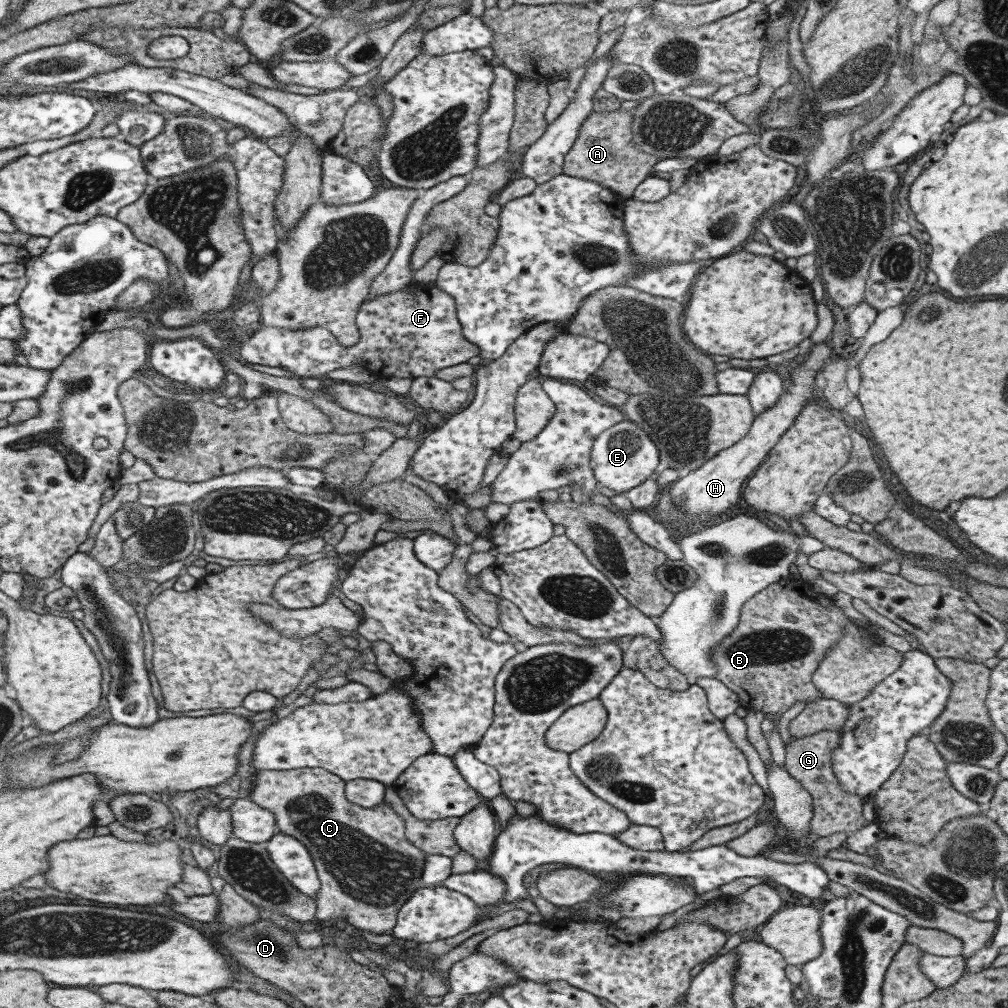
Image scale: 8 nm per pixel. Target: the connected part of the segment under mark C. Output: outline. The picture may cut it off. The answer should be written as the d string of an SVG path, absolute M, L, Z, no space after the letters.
M298 768L290 771L256 771L255 779L252 782L251 789L248 792L248 798L257 806L268 810L273 816L276 827L279 832L292 836L296 841L301 842L311 856L317 878L320 882L319 891L316 892L314 902L316 903L314 918L317 921L322 920L346 920L359 931L370 932L371 934L389 933L395 926L396 914L398 908L413 894L413 891L421 887L421 871L424 863L424 856L427 855L415 848L404 835L404 822L391 810L384 802L380 802L373 808L361 808L352 802L349 802L344 795L344 781L338 776L327 772L325 769Z

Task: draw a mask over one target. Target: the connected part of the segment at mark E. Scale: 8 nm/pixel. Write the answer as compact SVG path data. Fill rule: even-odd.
M625 418L600 432L590 446L589 460L594 479L609 490L626 493L661 468L660 451L645 432Z

